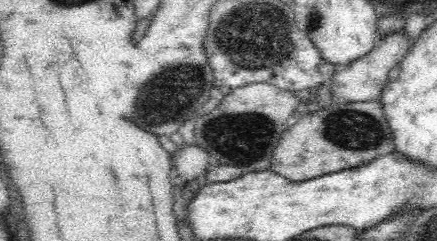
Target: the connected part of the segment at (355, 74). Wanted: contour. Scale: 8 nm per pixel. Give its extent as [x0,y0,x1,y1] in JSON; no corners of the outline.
[331,28,413,101]

